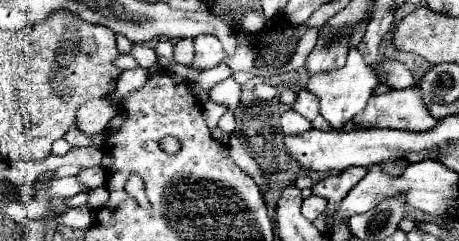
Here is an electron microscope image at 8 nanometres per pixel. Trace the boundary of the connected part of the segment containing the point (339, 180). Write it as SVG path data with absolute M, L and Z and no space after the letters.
M351 166L347 171L339 173L339 177L335 177L335 179L325 177L319 183L315 183L311 187L311 193L321 195L331 203L331 205L327 205L327 215L331 215L337 209L335 203L339 203L367 175L367 171L367 167Z

